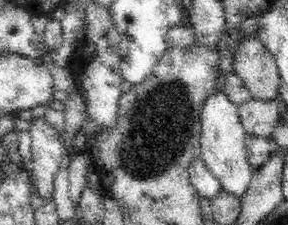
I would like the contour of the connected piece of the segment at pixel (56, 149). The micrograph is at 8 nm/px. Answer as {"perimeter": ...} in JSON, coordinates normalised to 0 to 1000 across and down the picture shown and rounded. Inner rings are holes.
{"perimeter":[[[149,520],[115,524],[101,542],[111,636],[115,831],[132,853],[132,893],[167,884],[188,858],[188,778],[208,742],[208,716],[229,680],[215,604],[181,569]]]}

